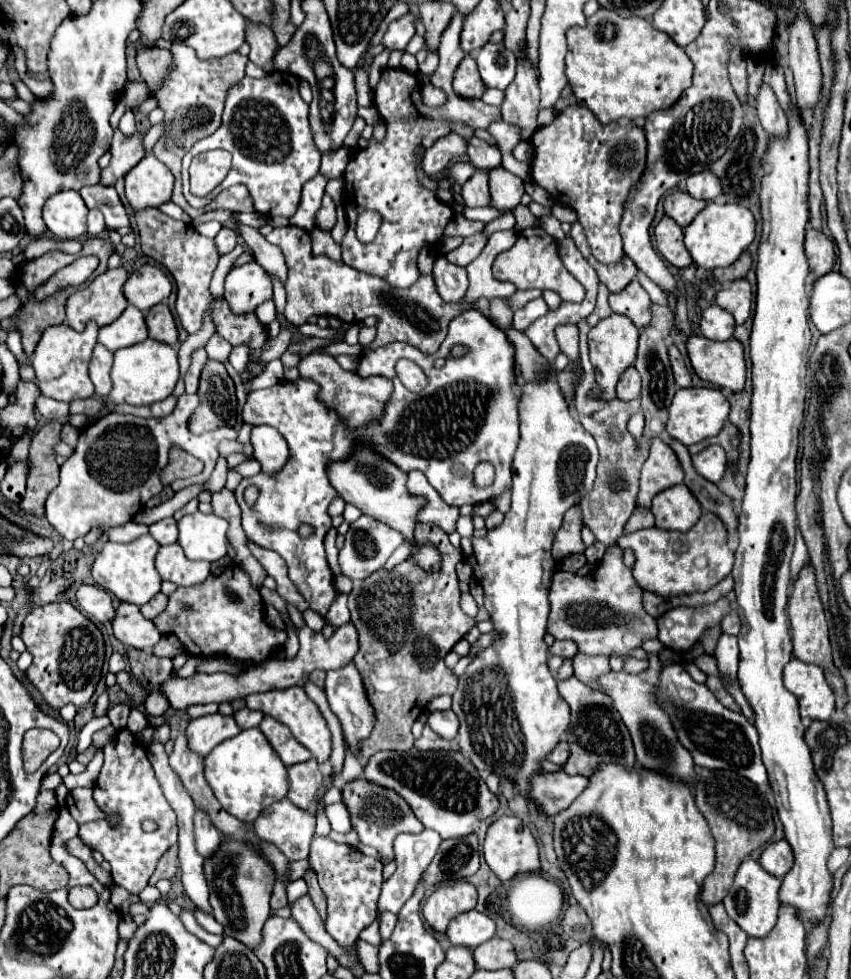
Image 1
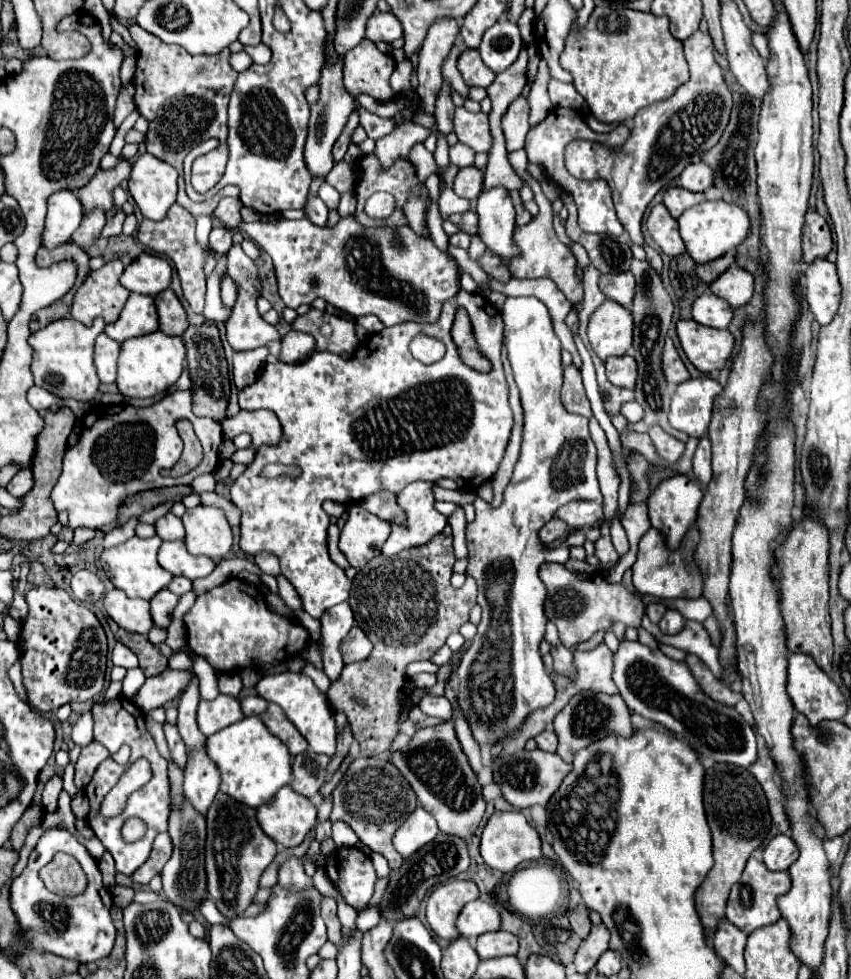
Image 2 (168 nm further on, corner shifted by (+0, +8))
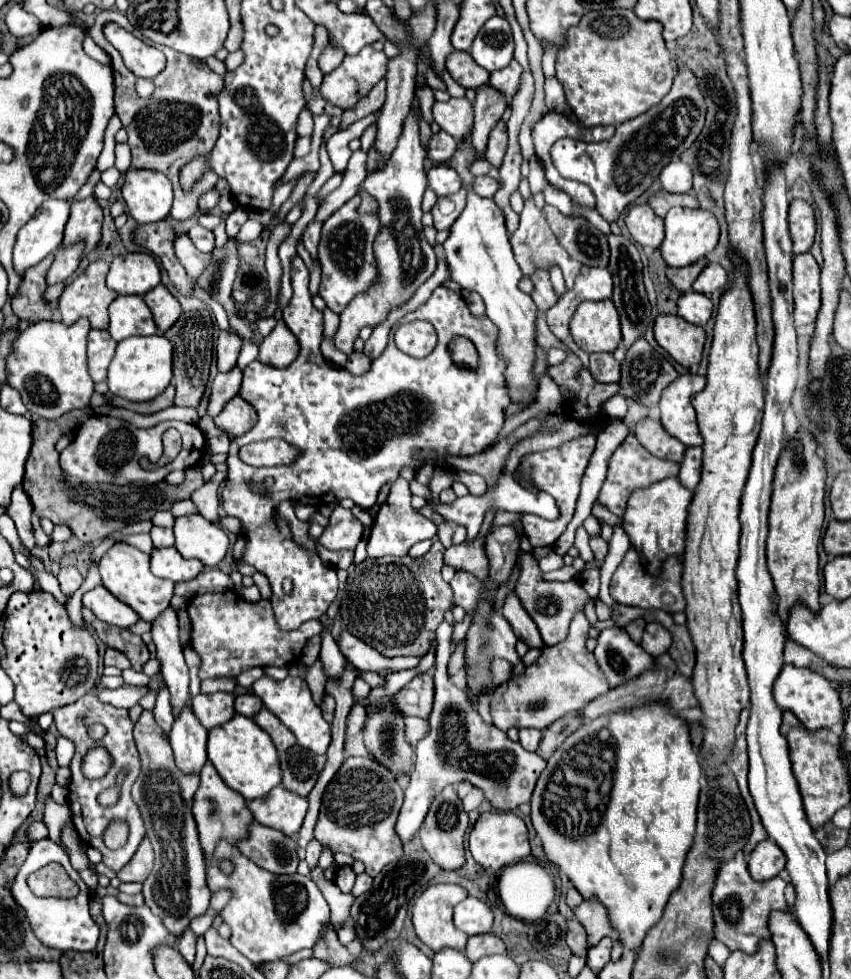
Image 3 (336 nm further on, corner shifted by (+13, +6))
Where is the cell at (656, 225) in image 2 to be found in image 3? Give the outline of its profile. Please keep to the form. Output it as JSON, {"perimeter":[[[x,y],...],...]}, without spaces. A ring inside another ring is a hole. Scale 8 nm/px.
{"perimeter":[[[648,203],[634,205],[626,215],[626,227],[636,243],[648,249],[658,249],[664,241],[664,221],[650,209]]]}

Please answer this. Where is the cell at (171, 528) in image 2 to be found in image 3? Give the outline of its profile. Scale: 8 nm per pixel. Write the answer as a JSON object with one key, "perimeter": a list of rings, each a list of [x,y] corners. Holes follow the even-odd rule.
{"perimeter":[[[154,525],[152,531],[150,531],[150,537],[154,541],[154,547],[172,547],[174,545],[174,533],[172,533],[172,529]]]}

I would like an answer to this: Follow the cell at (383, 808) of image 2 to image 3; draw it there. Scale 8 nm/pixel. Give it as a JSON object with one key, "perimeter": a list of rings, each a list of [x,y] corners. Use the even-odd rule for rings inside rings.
{"perimeter":[[[348,757],[324,791],[314,837],[322,845],[330,845],[332,851],[364,861],[366,873],[376,877],[388,863],[402,855],[402,843],[394,831],[402,799],[404,791],[384,765],[370,757]]]}

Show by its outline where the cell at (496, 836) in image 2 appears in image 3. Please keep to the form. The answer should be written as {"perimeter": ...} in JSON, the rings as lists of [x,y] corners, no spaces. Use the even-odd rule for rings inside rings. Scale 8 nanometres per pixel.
{"perimeter":[[[482,813],[474,823],[474,829],[470,831],[468,841],[470,841],[470,853],[474,861],[492,875],[498,875],[506,865],[530,857],[526,823],[514,813]]]}

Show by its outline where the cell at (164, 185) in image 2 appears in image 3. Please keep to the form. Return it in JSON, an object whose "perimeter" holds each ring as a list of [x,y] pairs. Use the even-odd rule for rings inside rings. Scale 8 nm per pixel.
{"perimeter":[[[128,169],[122,197],[128,213],[140,223],[154,223],[168,217],[172,207],[172,183],[166,175],[150,169]]]}

